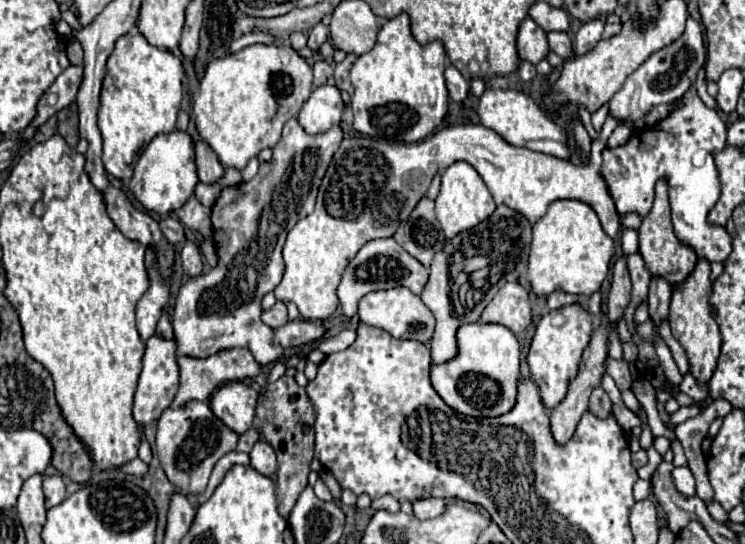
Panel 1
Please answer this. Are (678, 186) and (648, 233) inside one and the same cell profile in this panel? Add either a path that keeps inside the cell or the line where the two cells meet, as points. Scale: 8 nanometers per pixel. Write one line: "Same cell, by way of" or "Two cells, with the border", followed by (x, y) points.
Two cells, with the border (642, 220), (653, 208), (656, 184), (659, 181), (665, 180), (668, 187), (673, 231), (679, 238), (679, 241), (683, 242), (683, 245), (687, 247)

